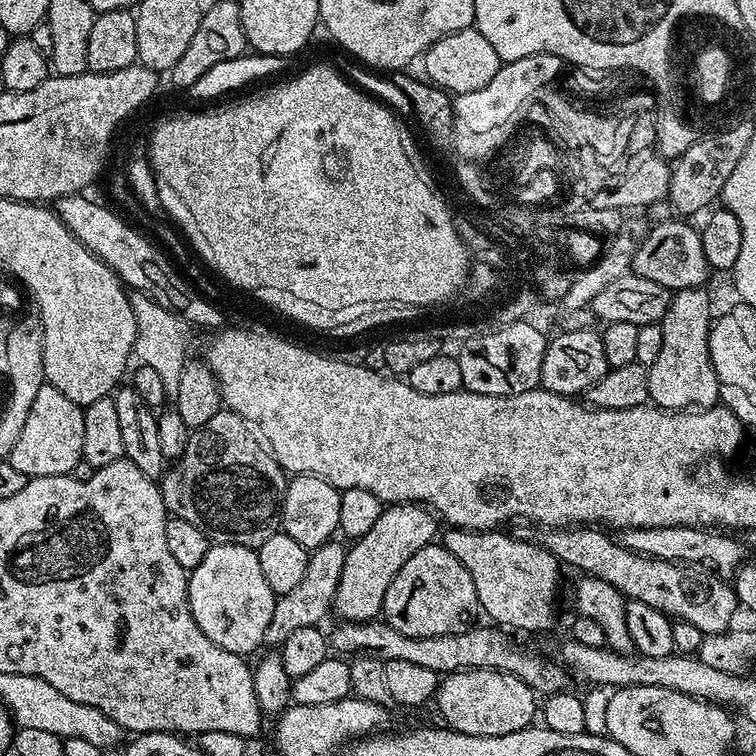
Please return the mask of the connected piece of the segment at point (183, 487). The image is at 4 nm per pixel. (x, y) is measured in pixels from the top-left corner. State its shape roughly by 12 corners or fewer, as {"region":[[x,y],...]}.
{"region":[[237,412],[159,481],[212,544],[281,531],[289,477]]}

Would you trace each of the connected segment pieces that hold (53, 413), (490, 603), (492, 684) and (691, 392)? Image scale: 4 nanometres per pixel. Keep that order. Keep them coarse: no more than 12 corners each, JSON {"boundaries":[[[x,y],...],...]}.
{"boundaries":[[[46,382],[6,459],[29,478],[82,459],[81,405]],[[507,531],[442,543],[504,630],[556,624],[562,565]],[[497,668],[449,672],[434,705],[467,736],[533,727],[538,696]],[[707,287],[681,288],[648,368],[651,403],[669,412],[720,400]]]}

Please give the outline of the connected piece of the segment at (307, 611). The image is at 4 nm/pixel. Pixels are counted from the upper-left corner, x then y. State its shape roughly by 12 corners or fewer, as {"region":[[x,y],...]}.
{"region":[[345,545],[309,555],[306,574],[276,597],[264,644],[317,626],[336,603]]}

